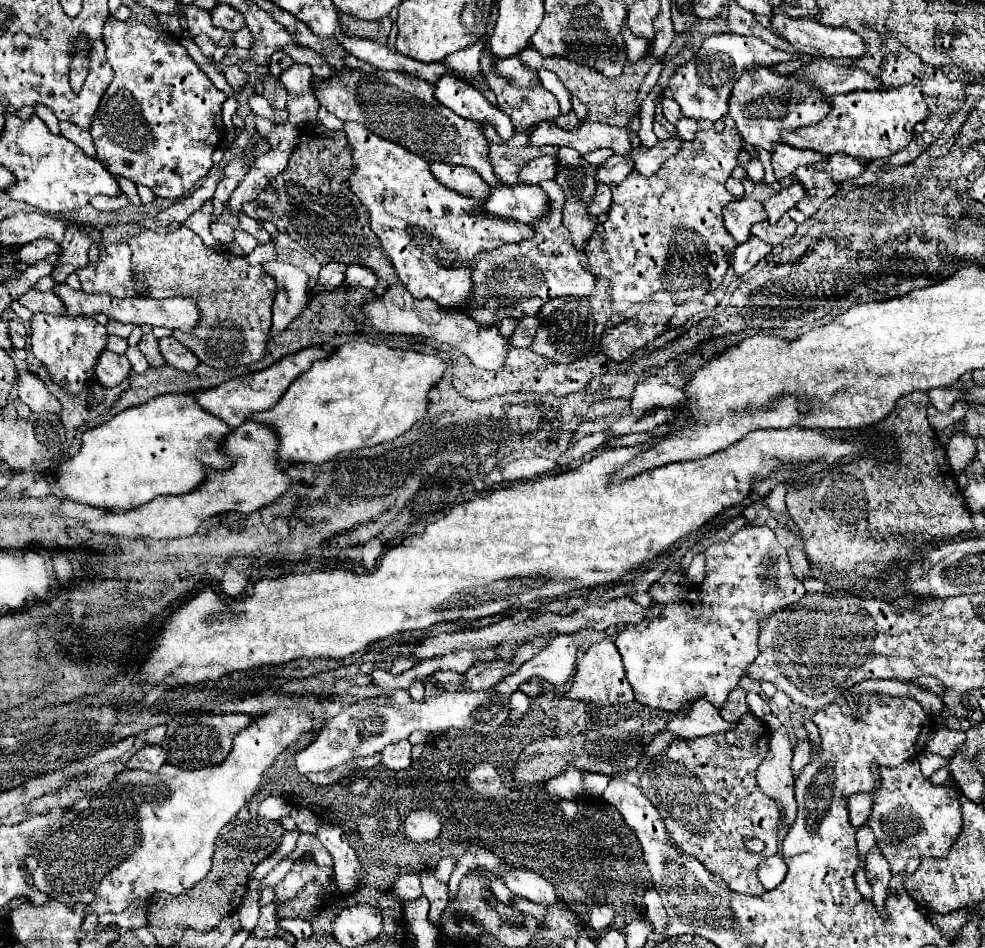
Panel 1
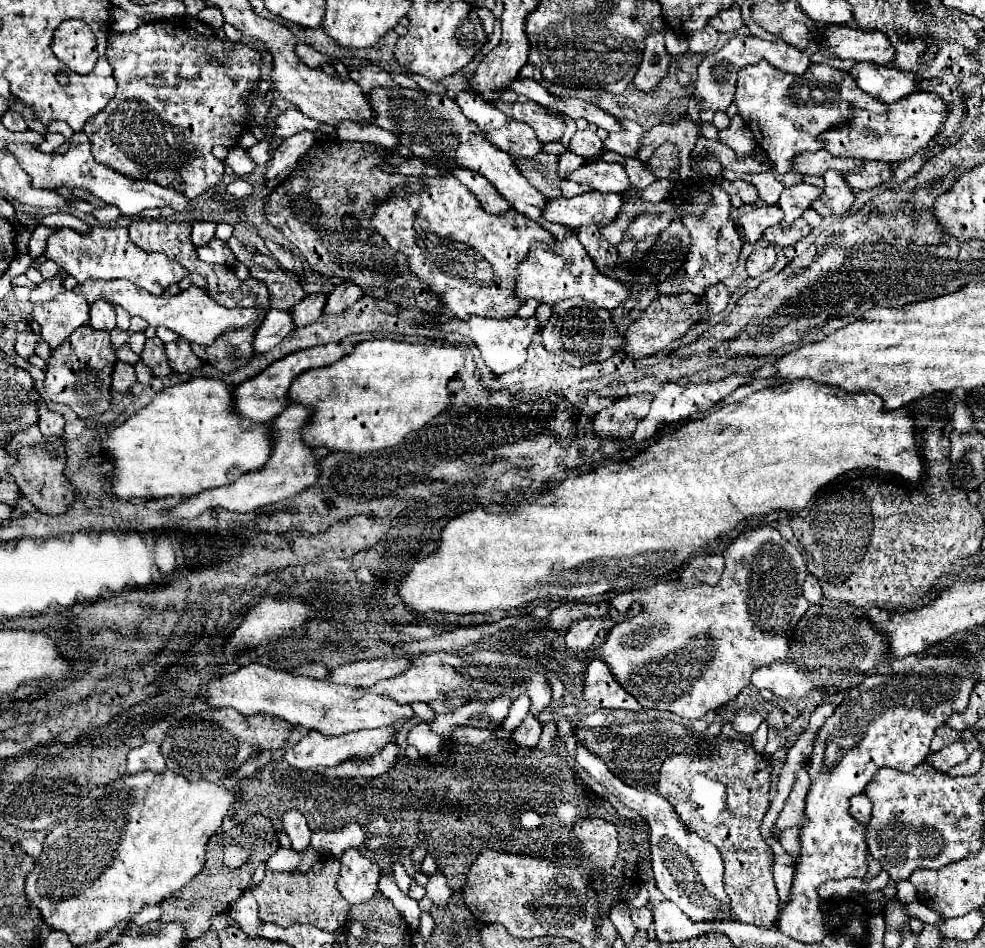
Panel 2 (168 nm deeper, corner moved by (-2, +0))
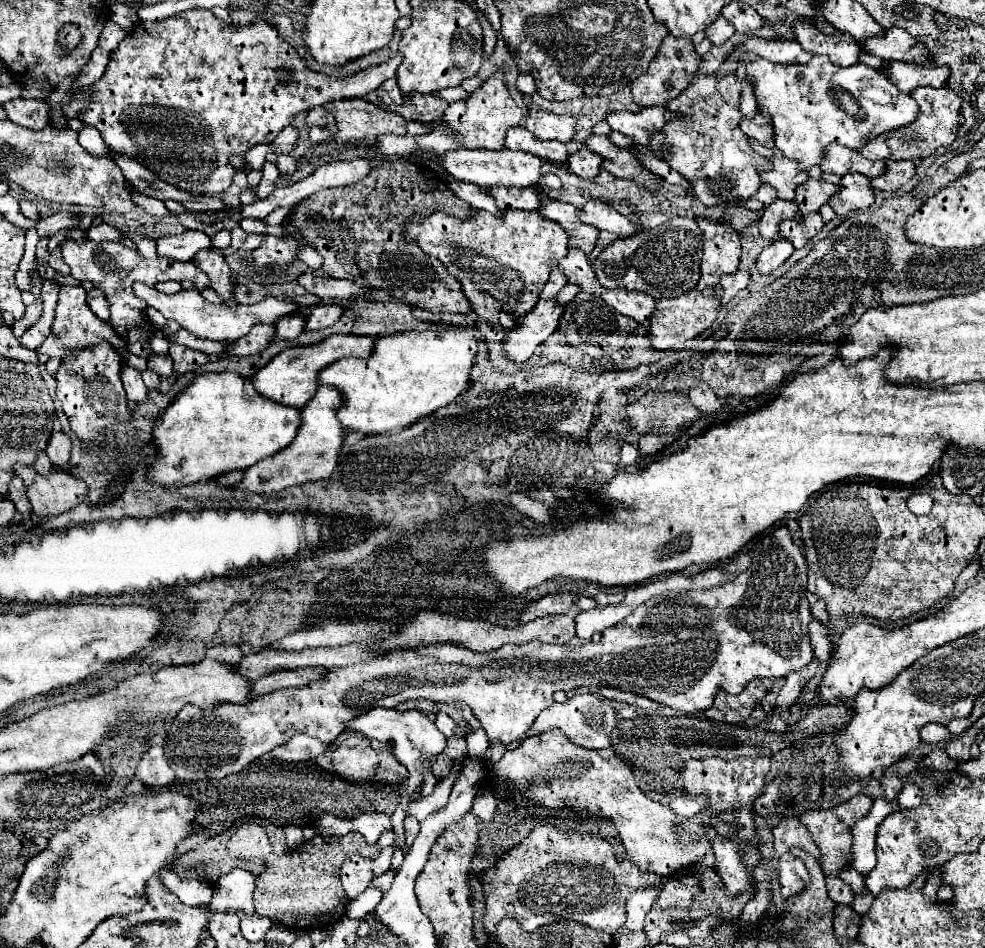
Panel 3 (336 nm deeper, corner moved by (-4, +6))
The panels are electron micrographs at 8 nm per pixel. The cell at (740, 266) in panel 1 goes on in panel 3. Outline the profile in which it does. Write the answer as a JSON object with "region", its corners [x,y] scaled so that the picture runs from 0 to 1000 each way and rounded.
{"region":[[[788,252],[780,261],[776,261],[776,265],[772,267],[772,271],[768,273],[768,284],[774,290],[780,290],[788,282],[792,282],[804,267],[806,267],[806,258],[802,258],[802,254]]]}

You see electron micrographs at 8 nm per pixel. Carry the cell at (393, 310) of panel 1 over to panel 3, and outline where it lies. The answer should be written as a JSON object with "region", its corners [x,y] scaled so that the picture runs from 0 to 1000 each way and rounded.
{"region":[[[548,315],[536,332],[526,336],[526,345],[516,349],[516,358],[510,362],[510,368],[516,379],[522,383],[538,379],[542,368],[566,347],[571,330],[573,322],[566,315]]]}

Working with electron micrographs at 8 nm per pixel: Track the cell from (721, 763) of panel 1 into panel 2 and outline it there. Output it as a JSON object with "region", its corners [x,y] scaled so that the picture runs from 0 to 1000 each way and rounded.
{"region":[[[737,777],[723,780],[717,796],[711,796],[711,792],[698,792],[698,796],[690,794],[674,801],[670,811],[670,822],[666,828],[666,834],[674,843],[678,843],[678,847],[682,847],[690,866],[701,877],[705,877],[711,885],[729,893],[735,908],[735,936],[743,948],[745,967],[753,974],[765,974],[770,978],[784,980],[790,965],[792,948],[782,921],[784,898],[772,881],[772,868],[782,849],[780,832],[782,832],[782,811],[778,809],[776,799],[772,799],[765,792],[763,784],[737,780]]]}

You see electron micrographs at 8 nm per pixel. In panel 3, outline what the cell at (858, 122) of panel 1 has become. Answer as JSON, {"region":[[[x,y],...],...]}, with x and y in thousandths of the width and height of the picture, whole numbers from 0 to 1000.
{"region":[[[936,92],[936,94],[926,96],[926,102],[934,111],[932,126],[926,132],[920,132],[916,136],[910,136],[910,138],[904,138],[904,140],[897,140],[897,142],[885,147],[879,155],[875,155],[877,166],[881,166],[885,170],[893,170],[893,168],[895,170],[899,170],[899,168],[932,170],[932,168],[948,164],[948,159],[952,155],[960,155],[971,147],[971,140],[975,134],[975,111],[977,111],[975,100],[971,100],[962,92],[954,92],[954,94]]]}

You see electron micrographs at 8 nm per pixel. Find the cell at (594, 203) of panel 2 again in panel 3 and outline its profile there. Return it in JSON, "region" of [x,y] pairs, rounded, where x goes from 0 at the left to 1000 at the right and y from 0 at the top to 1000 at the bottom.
{"region":[[[597,212],[593,216],[593,220],[587,225],[587,229],[589,229],[589,233],[599,235],[609,244],[623,246],[627,252],[642,250],[650,244],[648,235],[638,233],[634,227],[629,227],[625,220],[621,220],[619,216],[611,214],[611,212]]]}

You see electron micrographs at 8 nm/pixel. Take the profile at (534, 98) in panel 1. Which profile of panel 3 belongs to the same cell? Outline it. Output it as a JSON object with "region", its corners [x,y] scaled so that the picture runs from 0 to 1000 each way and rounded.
{"region":[[[554,117],[534,119],[532,134],[546,145],[546,149],[571,149],[577,151],[583,145],[585,134],[585,121],[562,121]]]}

